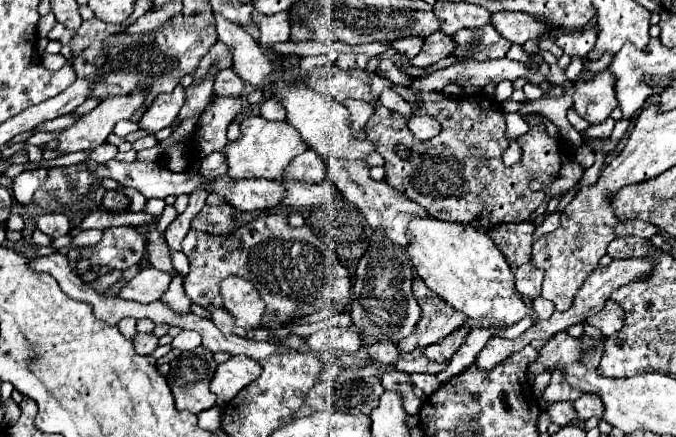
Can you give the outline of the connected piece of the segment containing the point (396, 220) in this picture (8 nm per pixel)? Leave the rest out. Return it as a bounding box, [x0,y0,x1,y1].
[327,161,417,247]

